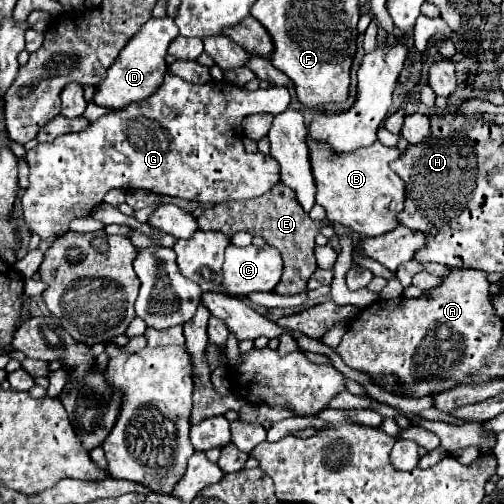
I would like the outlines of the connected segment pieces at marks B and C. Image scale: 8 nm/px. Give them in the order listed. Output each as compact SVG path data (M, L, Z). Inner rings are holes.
M309 137L307 145L313 177L317 181L317 203L327 211L329 221L341 223L361 237L377 237L399 225L397 213L401 213L405 203L405 185L403 179L389 167L389 163L401 155L397 147L385 147L383 143L375 141L369 147L339 155L331 153L327 145Z
M229 245L229 249L225 249L225 263L223 263L223 289L233 297L243 297L249 295L251 291L271 291L281 279L281 271L283 263L277 249L269 245L261 249L255 245L249 245L245 249Z

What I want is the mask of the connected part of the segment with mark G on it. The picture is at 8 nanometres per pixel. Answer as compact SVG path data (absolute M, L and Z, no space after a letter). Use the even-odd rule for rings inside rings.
M165 73L163 85L147 101L117 109L91 123L87 131L57 137L53 143L39 143L27 153L31 173L29 187L21 195L23 221L31 235L39 235L41 241L49 241L51 237L67 233L73 219L89 217L91 209L97 207L111 189L145 189L159 195L213 205L231 199L241 201L261 197L279 183L279 163L271 155L263 155L259 151L247 153L243 149L241 121L249 113L283 113L289 103L291 97L285 87L247 91L245 87L235 87L225 81L193 85Z

